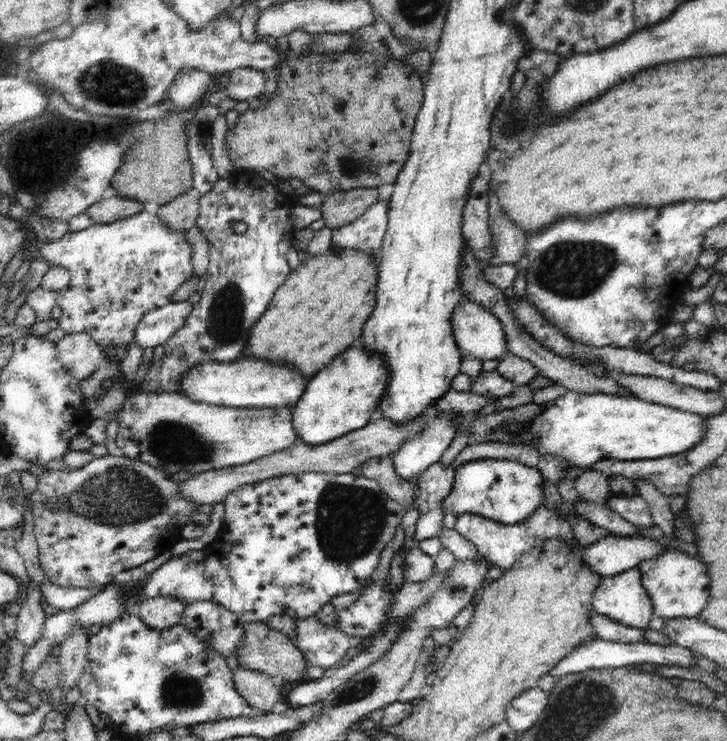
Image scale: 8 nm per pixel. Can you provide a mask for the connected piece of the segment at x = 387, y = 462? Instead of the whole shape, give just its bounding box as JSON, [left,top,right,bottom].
[358,455,417,507]

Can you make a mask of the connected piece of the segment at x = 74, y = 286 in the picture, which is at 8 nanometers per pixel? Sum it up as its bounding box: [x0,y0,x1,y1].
[37,210,196,351]

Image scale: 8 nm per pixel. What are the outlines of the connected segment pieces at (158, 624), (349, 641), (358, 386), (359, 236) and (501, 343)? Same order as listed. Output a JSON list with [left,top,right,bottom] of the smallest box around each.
[[136,597,186,630],[294,616,360,673],[292,347,389,444],[330,199,389,257],[451,300,509,360]]

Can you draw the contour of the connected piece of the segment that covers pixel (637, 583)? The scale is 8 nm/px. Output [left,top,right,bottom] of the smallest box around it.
[592,567,654,629]

